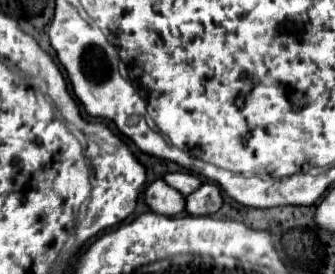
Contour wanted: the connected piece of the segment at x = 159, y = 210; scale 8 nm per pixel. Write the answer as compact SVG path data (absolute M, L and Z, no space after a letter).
M156 180L154 184L150 184L144 194L144 200L152 212L164 216L178 216L186 210L184 196L172 186L168 186L164 180Z

